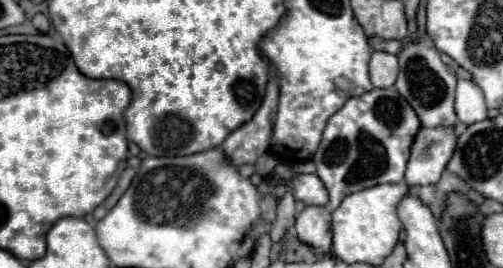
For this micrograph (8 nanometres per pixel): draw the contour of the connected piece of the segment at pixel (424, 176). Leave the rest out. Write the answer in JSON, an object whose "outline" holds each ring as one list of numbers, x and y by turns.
{"outline":[[453,127,419,129,411,147,411,159,405,169,407,185,421,187,437,183,455,151,455,141,457,137]]}

